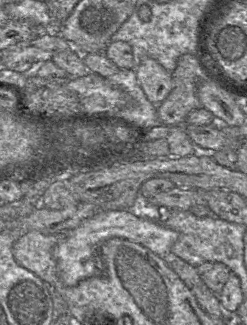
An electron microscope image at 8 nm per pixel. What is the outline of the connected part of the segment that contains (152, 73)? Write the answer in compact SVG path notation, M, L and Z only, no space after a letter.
M144 58L134 71L146 98L152 104L159 105L171 92L172 72L167 71L155 59Z

